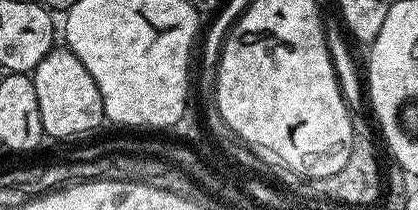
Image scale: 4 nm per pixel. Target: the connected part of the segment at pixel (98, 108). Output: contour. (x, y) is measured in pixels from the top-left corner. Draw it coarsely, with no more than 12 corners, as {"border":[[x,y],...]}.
{"border":[[71,49],[33,71],[42,132],[78,137],[106,121],[96,79]]}

